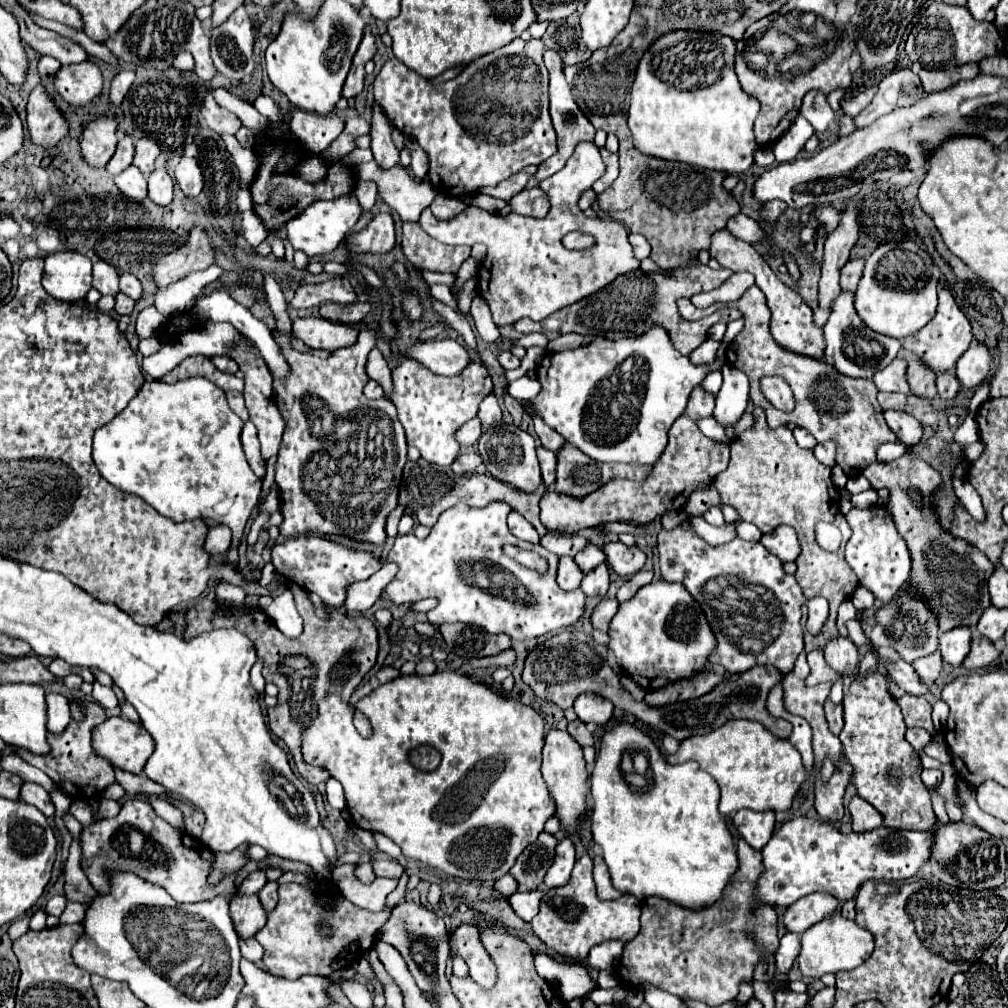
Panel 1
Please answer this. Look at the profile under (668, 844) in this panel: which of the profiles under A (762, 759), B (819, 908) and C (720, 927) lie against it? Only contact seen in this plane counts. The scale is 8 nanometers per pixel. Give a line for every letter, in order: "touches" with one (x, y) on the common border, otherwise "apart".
A: touches (698, 765)
B: apart
C: touches (704, 906)

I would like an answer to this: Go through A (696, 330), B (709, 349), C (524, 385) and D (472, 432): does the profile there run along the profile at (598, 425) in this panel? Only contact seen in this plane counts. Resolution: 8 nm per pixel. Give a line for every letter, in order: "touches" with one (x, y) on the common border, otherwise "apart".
A: touches (642, 332)
B: touches (704, 365)
C: touches (539, 389)
D: apart

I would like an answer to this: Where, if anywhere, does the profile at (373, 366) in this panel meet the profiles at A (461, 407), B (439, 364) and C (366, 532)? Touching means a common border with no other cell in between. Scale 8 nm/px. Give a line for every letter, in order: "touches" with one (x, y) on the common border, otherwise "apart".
A: touches (392, 383)
B: apart
C: touches (366, 362)

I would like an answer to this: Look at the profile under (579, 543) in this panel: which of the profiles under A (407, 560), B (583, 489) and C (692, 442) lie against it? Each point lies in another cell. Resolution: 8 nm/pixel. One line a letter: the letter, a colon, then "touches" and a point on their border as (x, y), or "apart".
A: touches (548, 550)
B: apart
C: touches (561, 533)

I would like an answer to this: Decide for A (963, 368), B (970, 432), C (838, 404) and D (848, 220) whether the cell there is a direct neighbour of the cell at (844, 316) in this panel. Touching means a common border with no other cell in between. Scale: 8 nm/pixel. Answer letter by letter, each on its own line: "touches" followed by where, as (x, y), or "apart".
A: apart
B: apart
C: touches (843, 373)
D: touches (834, 300)

